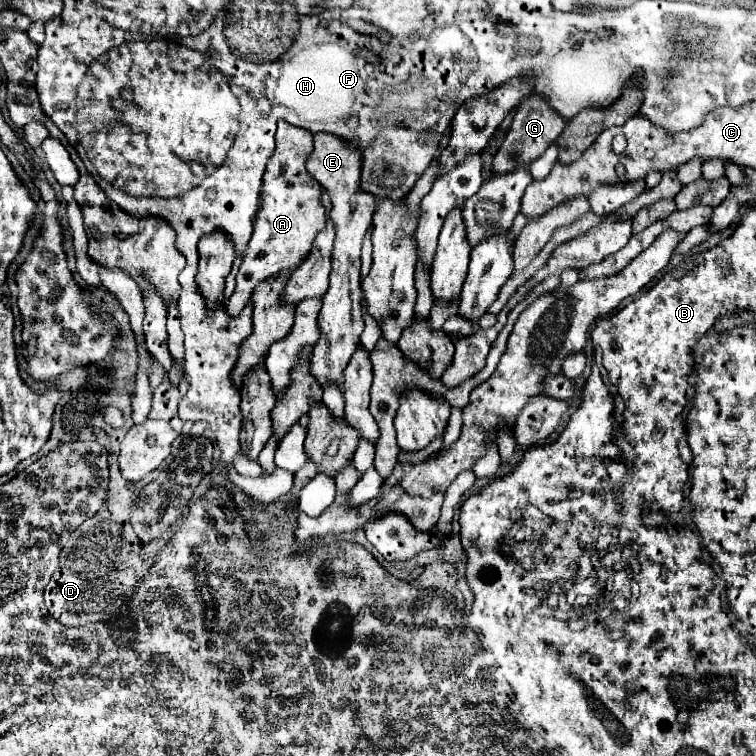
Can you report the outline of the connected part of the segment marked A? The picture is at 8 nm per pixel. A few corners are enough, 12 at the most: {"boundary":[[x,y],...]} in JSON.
{"boundary":[[278,120],[226,312],[310,254],[326,224],[312,134]]}

